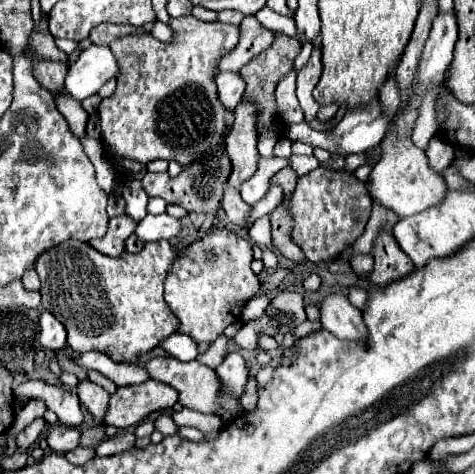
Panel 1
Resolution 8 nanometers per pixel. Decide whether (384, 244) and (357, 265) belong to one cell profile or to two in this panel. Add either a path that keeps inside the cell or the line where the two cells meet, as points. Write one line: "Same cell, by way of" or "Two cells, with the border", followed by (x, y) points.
Two cells, with the border (367, 279), (367, 277), (372, 273), (374, 267), (373, 256)

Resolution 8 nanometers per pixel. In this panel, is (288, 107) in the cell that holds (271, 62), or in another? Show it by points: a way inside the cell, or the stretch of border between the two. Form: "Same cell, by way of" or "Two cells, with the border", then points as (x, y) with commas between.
Two cells, with the border (285, 125), (277, 113), (275, 91), (280, 80), (290, 70), (293, 70)

